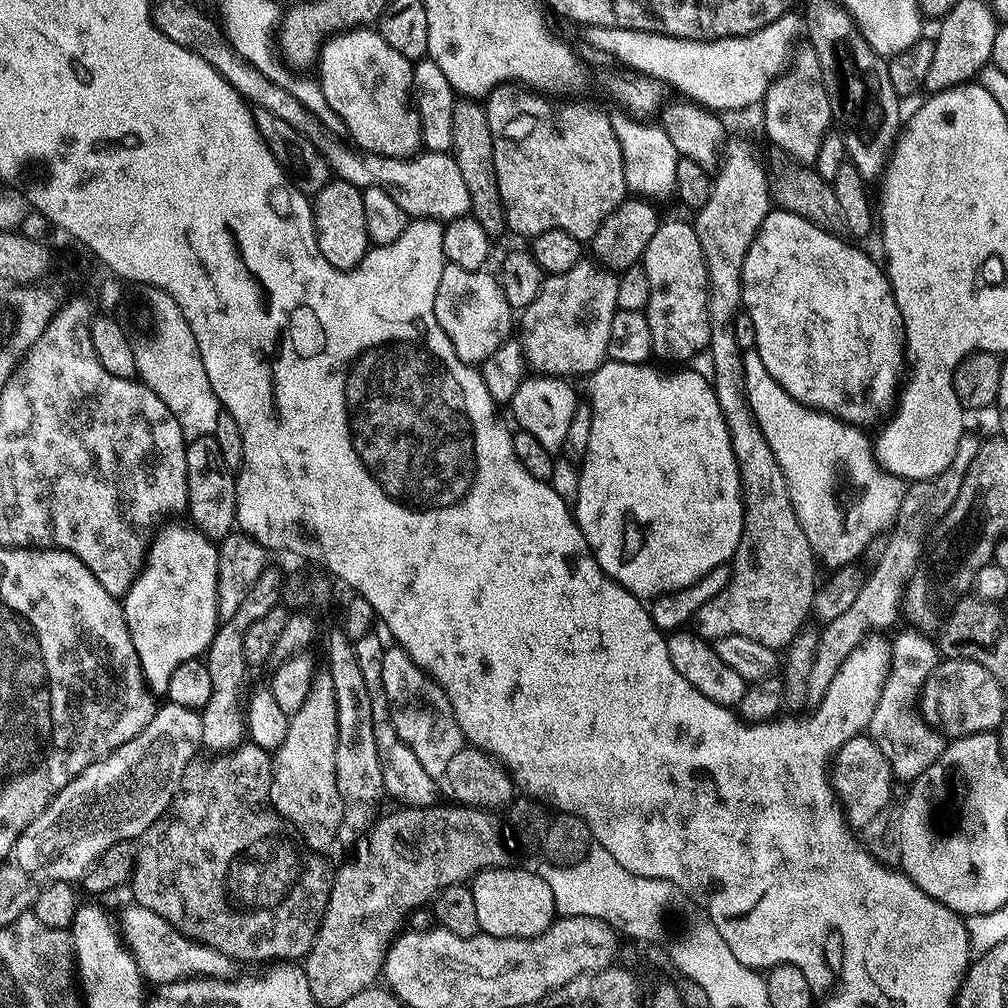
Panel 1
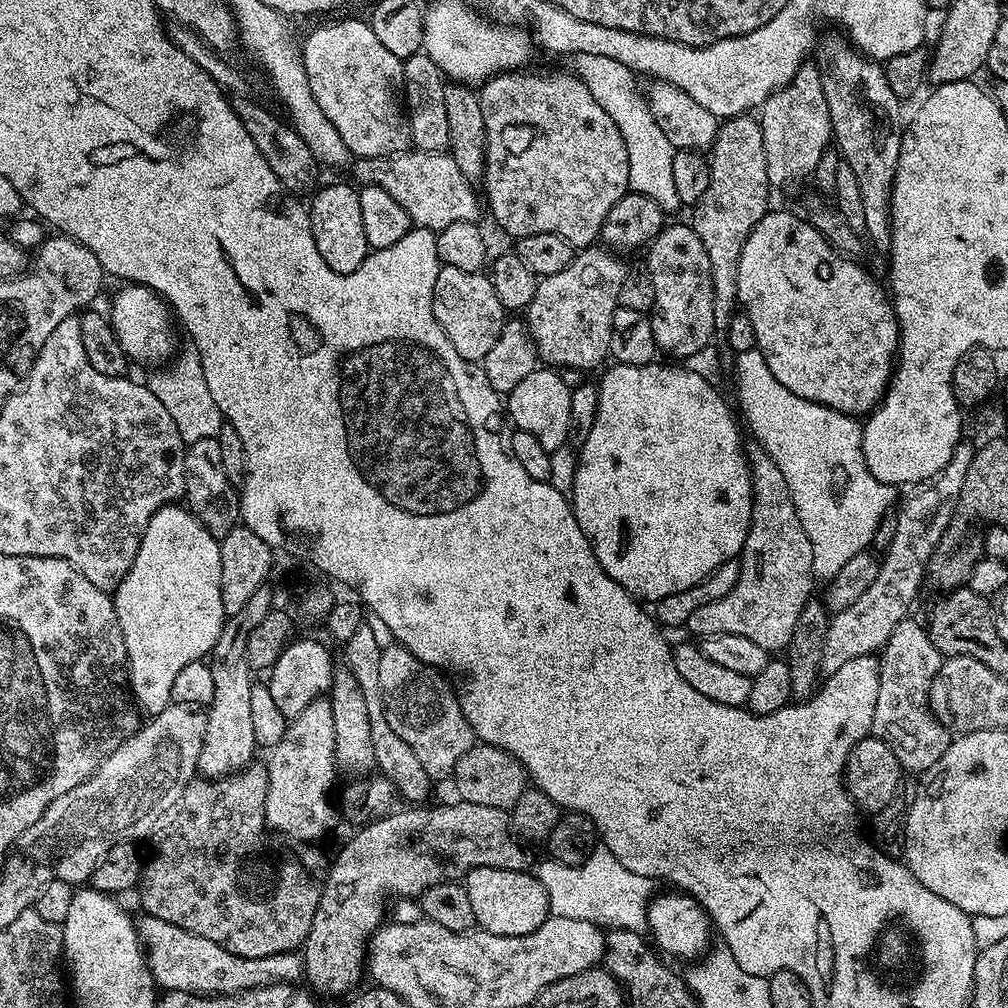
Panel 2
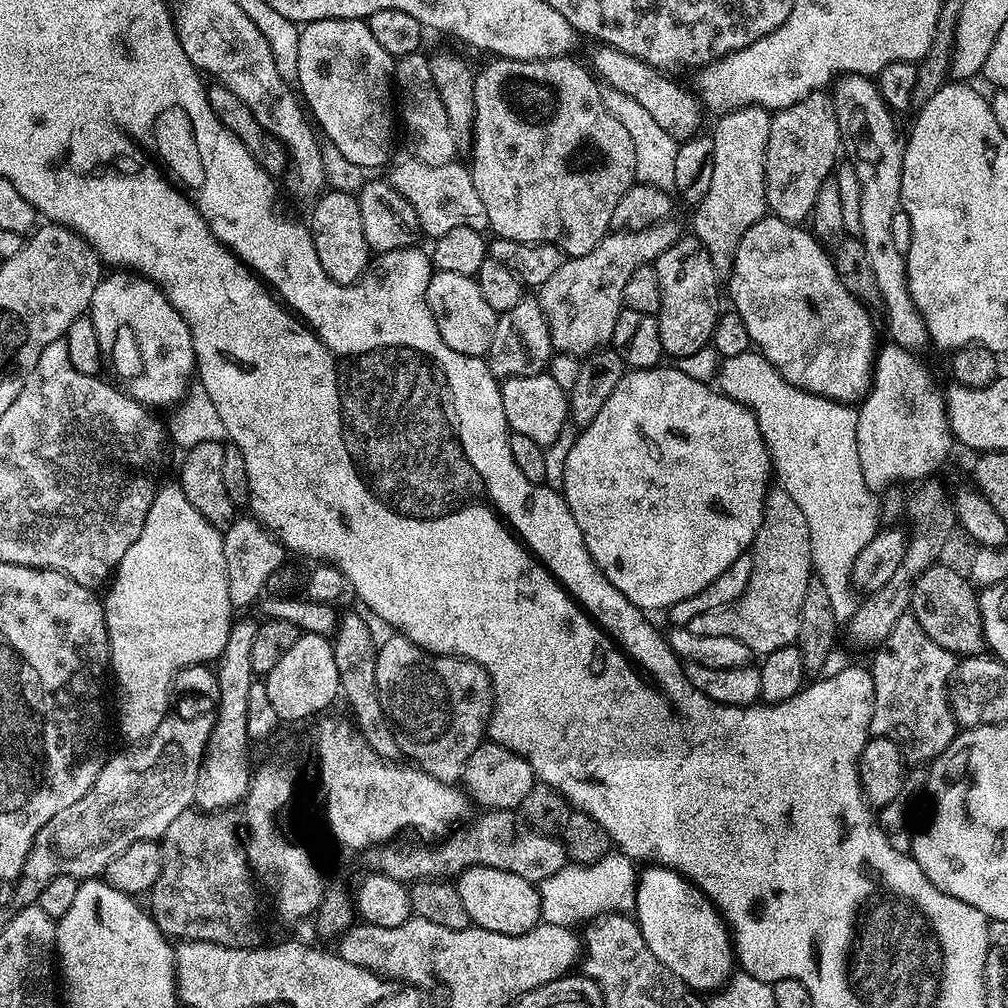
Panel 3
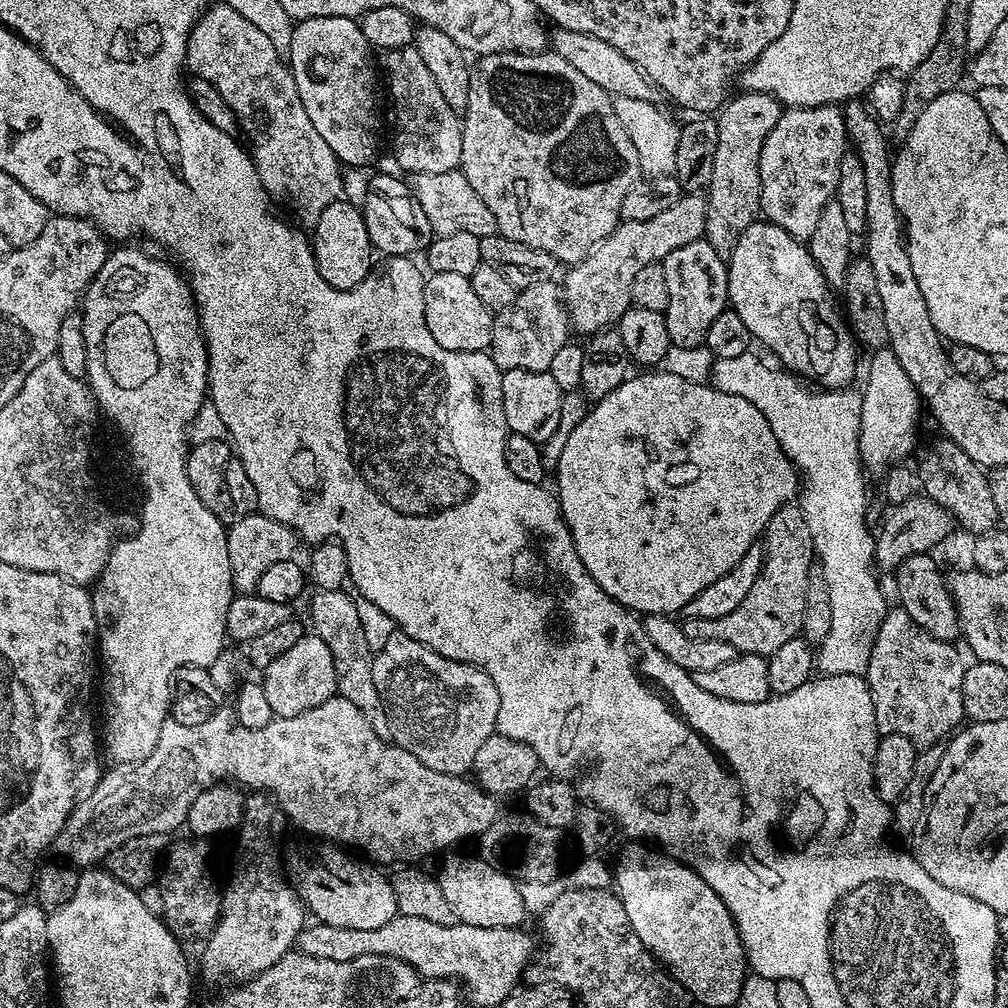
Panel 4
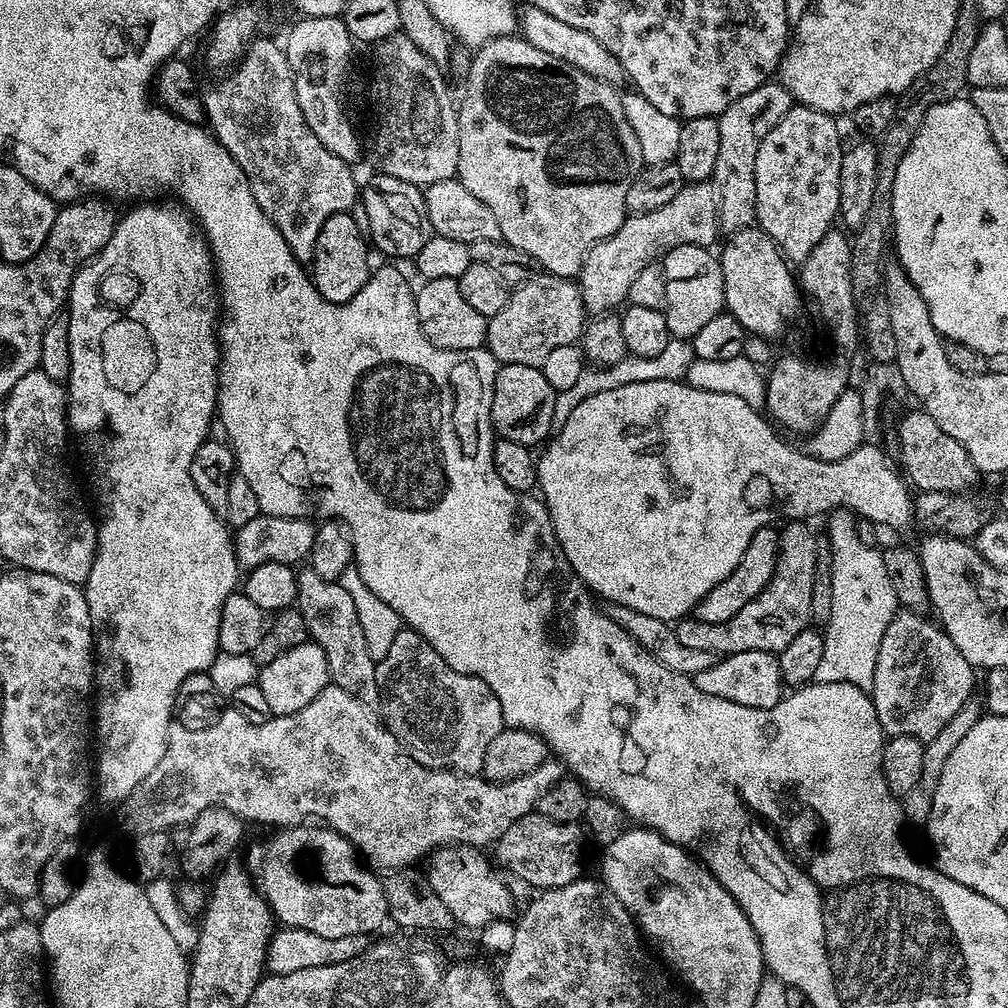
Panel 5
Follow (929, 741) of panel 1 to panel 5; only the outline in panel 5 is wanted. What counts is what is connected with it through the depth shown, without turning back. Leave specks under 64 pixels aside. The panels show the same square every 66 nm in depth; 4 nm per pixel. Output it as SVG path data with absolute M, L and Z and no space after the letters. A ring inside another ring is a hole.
M897 611L890 626L886 626L886 634L882 634L882 646L878 646L878 662L874 662L870 695L885 737L909 736L927 742L934 738L934 734L938 734L938 730L942 730L942 726L946 726L946 722L950 722L950 718L954 718L954 714L958 714L958 710L962 710L967 700L973 699L972 664L962 658L962 650L958 650L958 646L950 642L939 623L931 619L928 621L928 618L918 612Z

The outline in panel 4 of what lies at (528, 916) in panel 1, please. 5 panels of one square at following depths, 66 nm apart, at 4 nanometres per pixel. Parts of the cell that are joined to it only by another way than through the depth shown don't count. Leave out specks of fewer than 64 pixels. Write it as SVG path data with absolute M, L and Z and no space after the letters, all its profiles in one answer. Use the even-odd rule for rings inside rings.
M456 856L438 872L442 892L454 906L457 921L483 928L519 928L525 922L526 911L518 883L509 873L496 866L489 866L483 859L463 860Z

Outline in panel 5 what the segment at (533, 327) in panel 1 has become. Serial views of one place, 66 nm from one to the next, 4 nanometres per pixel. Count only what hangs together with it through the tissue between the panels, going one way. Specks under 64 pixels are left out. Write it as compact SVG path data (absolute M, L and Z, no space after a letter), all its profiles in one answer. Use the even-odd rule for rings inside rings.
M685 183L684 188L678 190L678 194L674 194L674 198L670 198L670 202L666 202L666 206L661 206L659 210L650 210L650 214L637 212L625 218L622 226L618 226L618 230L613 236L598 242L584 257L584 265L580 268L578 277L578 287L585 313L608 314L619 309L627 301L630 285L634 282L634 278L638 278L638 273L646 270L646 266L657 263L670 250L691 244L703 248L715 245L714 242L720 229L716 202L716 190L711 183Z

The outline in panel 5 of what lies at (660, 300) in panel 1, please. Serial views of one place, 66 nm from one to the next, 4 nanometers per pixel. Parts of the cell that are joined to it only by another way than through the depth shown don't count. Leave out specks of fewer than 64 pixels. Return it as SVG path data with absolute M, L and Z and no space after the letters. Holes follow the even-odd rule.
M691 244L690 246L678 246L662 257L664 273L666 274L666 302L662 311L666 318L669 337L691 341L692 336L698 334L698 330L702 330L702 326L706 326L706 322L710 322L710 318L714 318L718 313L725 311L722 266L717 253L712 251L711 247L703 248Z

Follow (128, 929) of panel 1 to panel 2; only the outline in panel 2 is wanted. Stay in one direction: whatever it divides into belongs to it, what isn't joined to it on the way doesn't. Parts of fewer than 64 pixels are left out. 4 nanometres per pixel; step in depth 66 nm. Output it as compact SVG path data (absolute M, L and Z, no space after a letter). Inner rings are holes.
M147 914L135 921L136 932L146 953L146 963L152 970L152 979L161 989L169 992L195 992L234 996L237 992L249 992L251 988L262 988L266 984L296 982L302 976L302 960L296 952L283 952L266 958L242 958L230 954L218 942L202 938L162 922Z

